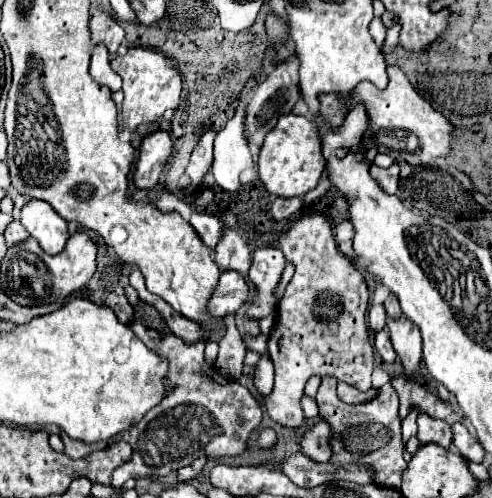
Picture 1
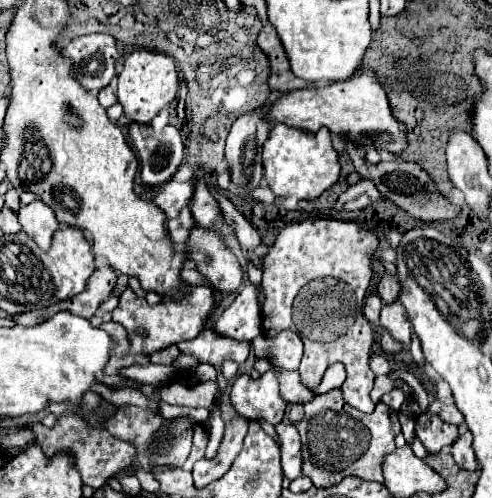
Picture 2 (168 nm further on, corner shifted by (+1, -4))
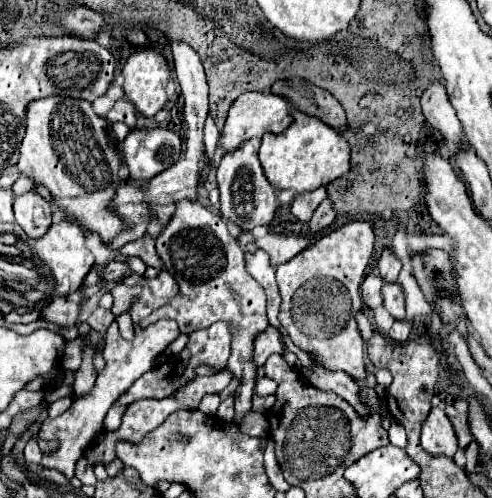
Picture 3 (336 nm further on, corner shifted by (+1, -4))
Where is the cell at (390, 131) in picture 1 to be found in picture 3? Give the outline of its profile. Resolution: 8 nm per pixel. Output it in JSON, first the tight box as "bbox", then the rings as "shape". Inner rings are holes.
{"bbox":[219,93,293,153],"shape":[[[241,93],[235,103],[229,109],[225,127],[221,131],[219,139],[219,149],[223,153],[235,151],[243,141],[249,139],[261,139],[263,133],[281,133],[287,129],[287,123],[291,123],[291,111],[293,105],[287,103],[287,99],[273,95],[273,93]]]}

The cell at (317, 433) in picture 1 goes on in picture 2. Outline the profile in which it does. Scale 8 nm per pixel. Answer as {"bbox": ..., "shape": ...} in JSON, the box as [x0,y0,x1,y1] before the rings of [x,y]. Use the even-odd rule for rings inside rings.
{"bbox":[275,423,301,479],"shape":[[[279,423],[275,425],[279,439],[281,439],[281,465],[283,473],[289,479],[301,477],[301,443],[299,443],[299,431],[295,431],[293,425]]]}

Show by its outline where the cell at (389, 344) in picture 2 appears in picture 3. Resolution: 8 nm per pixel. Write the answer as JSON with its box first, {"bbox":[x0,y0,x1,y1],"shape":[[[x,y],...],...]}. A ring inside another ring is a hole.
{"bbox":[389,321,411,343],"shape":[[[395,321],[389,331],[389,337],[395,343],[405,343],[409,339],[409,333],[411,333],[411,321]]]}

